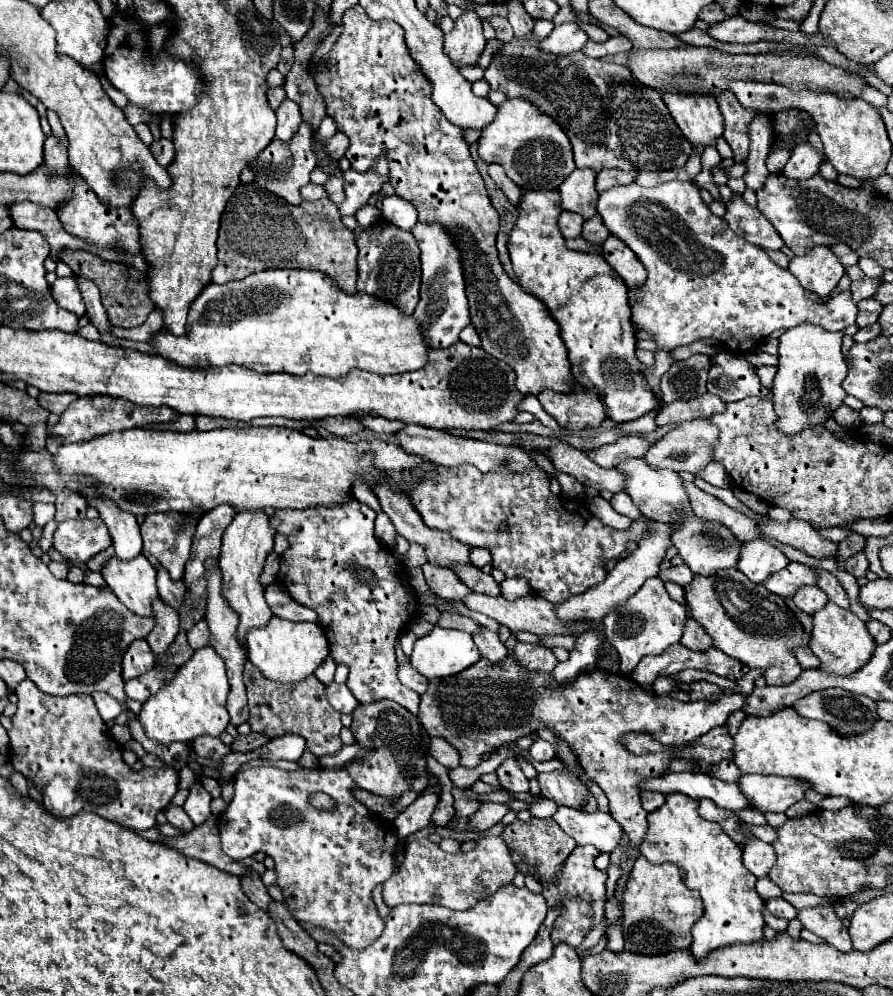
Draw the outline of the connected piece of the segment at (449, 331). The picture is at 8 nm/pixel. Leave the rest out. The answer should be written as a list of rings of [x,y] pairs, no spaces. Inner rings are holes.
[[[416,223],[412,235],[420,247],[420,263],[422,263],[422,287],[420,287],[420,301],[414,309],[414,319],[424,335],[428,347],[432,349],[446,349],[458,343],[460,331],[470,323],[470,311],[464,291],[464,275],[460,265],[458,249],[452,245],[450,235],[434,223]]]

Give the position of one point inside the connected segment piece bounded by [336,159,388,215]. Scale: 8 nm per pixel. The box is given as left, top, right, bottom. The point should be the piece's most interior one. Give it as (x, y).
(360, 186)

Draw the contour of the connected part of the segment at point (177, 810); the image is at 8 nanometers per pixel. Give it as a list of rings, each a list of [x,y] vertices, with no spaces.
[[[168,805],[168,807],[164,809],[164,815],[166,815],[168,823],[172,823],[172,825],[178,827],[178,829],[184,829],[184,831],[192,831],[192,829],[194,829],[194,823],[192,823],[190,817],[186,815],[186,811],[184,811],[182,807],[178,807],[178,805]]]

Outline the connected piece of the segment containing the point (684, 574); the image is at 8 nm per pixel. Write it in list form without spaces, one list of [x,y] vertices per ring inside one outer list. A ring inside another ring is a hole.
[[[678,565],[678,567],[668,567],[668,569],[660,571],[658,577],[664,581],[678,583],[680,587],[686,587],[694,579],[694,573],[688,569],[688,565]]]

